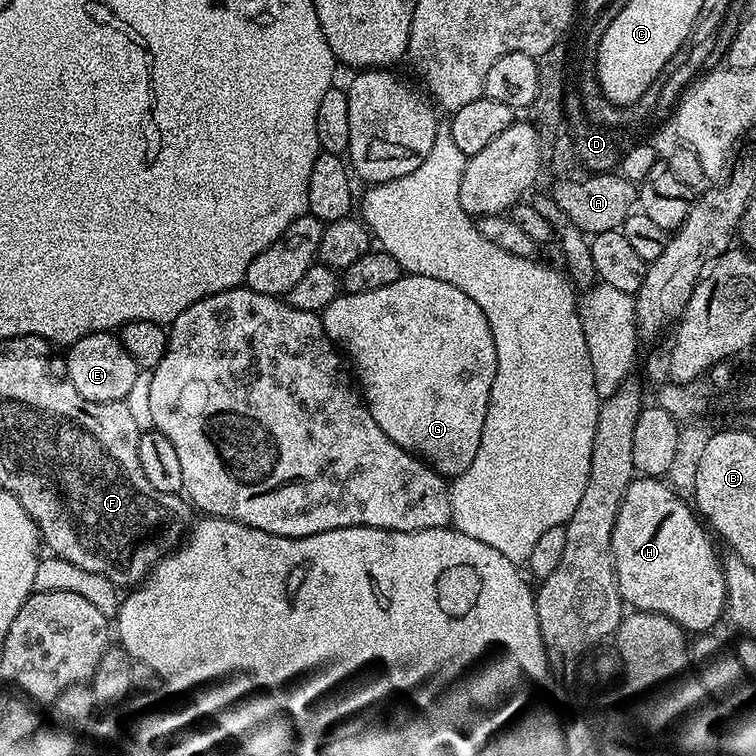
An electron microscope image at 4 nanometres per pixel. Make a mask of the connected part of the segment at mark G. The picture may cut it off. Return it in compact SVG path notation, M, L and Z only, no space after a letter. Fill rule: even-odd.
M402 274L398 282L390 282L390 286L382 286L382 290L336 296L334 302L319 313L319 318L337 349L352 359L351 367L362 399L368 405L370 418L382 426L382 434L413 456L419 456L441 476L462 475L466 466L474 462L474 454L478 454L490 386L494 386L496 377L494 338L486 314L482 314L482 306L478 306L474 298L466 298L458 286L450 286L450 282Z

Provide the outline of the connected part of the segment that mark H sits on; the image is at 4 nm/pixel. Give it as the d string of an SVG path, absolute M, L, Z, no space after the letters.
M640 476L633 479L622 498L612 535L616 585L625 605L642 612L662 614L678 622L685 633L708 634L719 622L720 615L723 617L726 612L728 585L725 573L721 561L716 561L716 552L712 549L713 537L706 531L689 501L687 504L670 485L664 483L668 482L654 476Z

